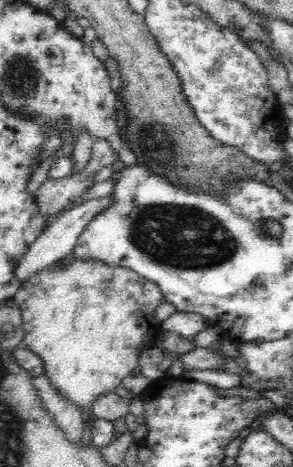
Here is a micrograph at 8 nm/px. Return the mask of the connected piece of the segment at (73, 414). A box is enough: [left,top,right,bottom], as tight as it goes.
[33,375,85,444]

